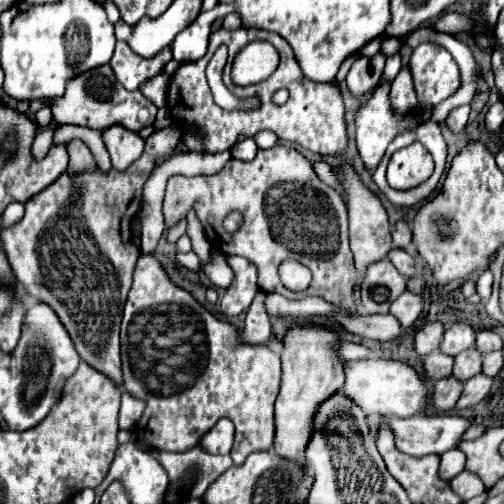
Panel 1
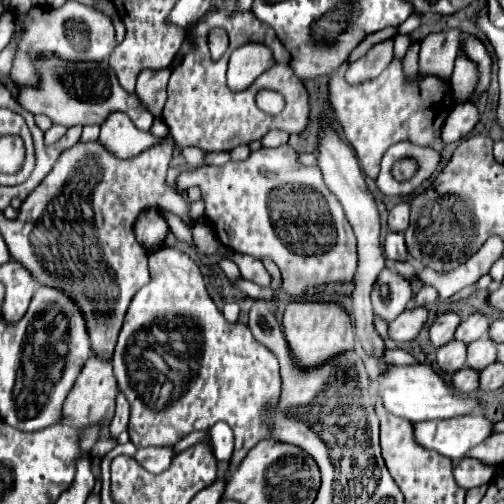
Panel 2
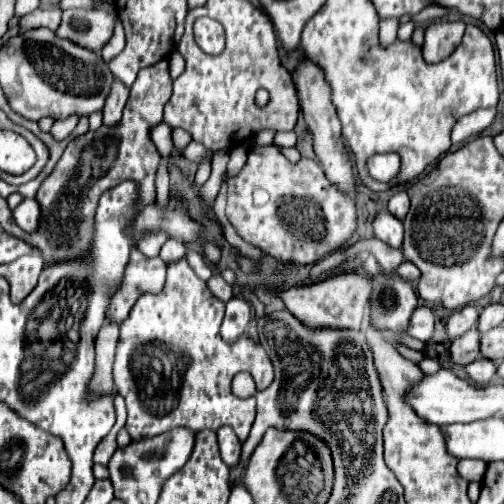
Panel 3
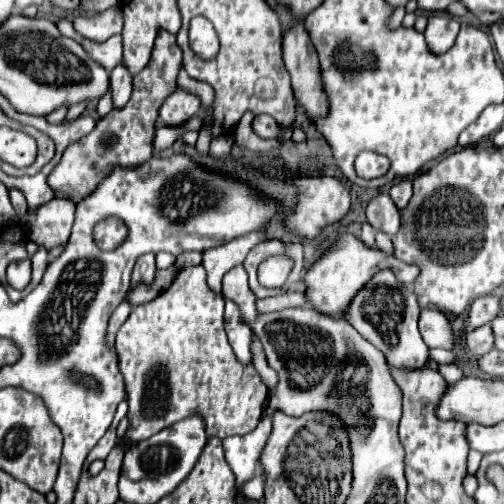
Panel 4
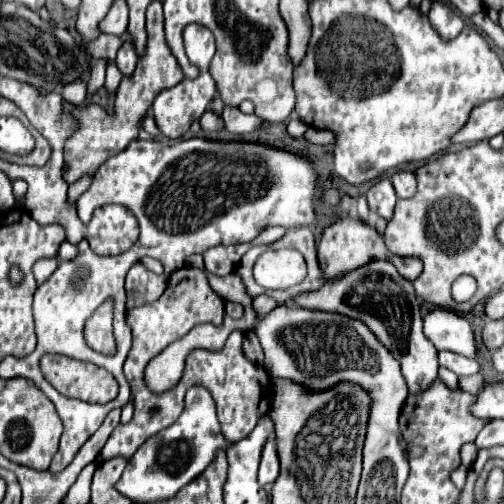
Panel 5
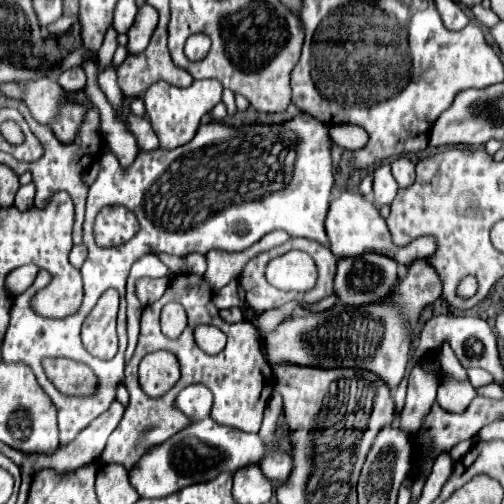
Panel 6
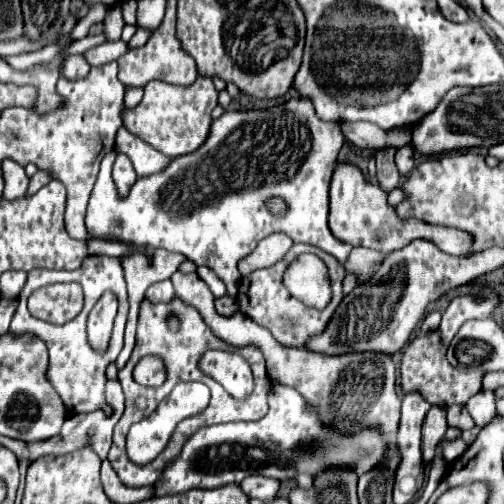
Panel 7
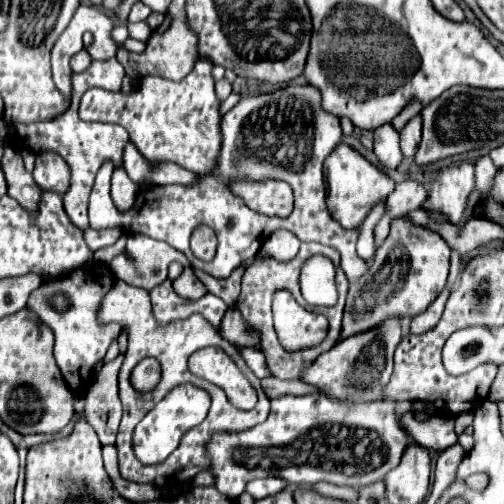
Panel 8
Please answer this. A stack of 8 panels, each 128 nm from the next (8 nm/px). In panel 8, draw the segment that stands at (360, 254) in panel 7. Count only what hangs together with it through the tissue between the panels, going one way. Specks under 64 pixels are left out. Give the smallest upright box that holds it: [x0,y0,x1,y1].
[358,206,382,254]

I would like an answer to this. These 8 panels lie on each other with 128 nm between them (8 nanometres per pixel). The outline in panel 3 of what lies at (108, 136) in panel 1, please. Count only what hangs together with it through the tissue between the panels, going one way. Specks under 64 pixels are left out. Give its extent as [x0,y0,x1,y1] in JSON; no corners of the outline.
[104,80,212,164]

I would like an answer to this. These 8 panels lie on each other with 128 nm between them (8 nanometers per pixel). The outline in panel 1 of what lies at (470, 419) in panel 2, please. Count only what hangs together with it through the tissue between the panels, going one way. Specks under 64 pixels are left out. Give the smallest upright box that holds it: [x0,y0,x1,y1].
[366,416,470,456]

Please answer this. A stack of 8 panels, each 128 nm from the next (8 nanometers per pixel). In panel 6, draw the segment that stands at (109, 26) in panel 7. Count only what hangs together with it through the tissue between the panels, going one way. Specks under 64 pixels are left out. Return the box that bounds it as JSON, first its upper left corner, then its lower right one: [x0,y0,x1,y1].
[98,28,118,72]

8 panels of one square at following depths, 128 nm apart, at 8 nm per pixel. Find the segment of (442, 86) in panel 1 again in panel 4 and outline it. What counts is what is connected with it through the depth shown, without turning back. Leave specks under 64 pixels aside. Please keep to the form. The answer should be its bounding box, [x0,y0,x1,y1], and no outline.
[424,14,460,54]

